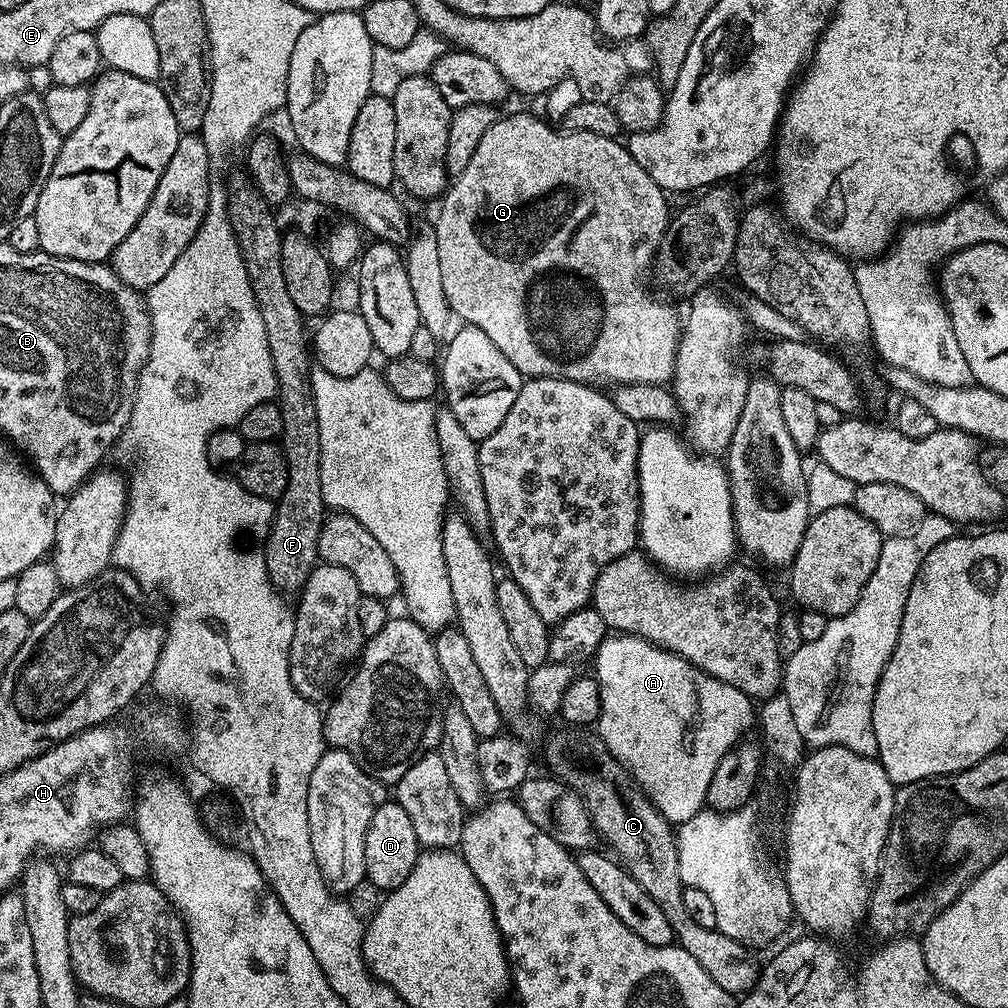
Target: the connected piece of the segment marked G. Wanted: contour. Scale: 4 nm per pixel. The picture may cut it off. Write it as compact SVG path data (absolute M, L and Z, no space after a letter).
M516 112L513 116L501 115L494 122L494 126L490 126L490 130L486 130L486 134L482 134L482 142L478 142L478 146L474 149L474 155L470 158L466 170L462 170L462 174L455 176L451 183L449 183L442 199L439 201L439 204L441 203L440 213L437 214L436 220L434 219L436 237L438 238L438 258L442 269L442 290L446 290L446 302L452 310L453 317L464 324L478 326L478 330L482 330L490 338L490 342L494 342L494 346L498 346L498 350L502 350L502 354L506 354L506 358L510 358L510 362L514 362L514 366L520 372L521 377L524 378L545 376L546 378L573 380L579 384L590 384L593 386L617 386L636 383L667 385L672 379L672 371L676 362L676 346L680 343L682 320L679 315L676 317L675 310L666 301L659 300L648 289L648 280L650 284L650 273L654 268L656 252L660 248L664 232L668 229L670 211L668 212L667 199L669 200L669 197L664 189L658 186L658 182L654 182L654 178L650 178L650 174L646 174L646 170L642 170L642 166L638 166L638 162L634 162L634 158L629 154L627 147L619 139L569 130L555 132L546 121L539 120L538 117L531 116L528 112Z

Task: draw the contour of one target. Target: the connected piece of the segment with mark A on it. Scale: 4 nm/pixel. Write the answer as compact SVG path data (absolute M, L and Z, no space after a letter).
M627 634L609 635L600 641L600 647L596 649L596 655L594 657L595 664L596 669L594 669L594 675L596 685L600 687L598 735L601 742L608 747L613 758L636 779L642 791L650 798L650 802L668 819L669 824L678 826L682 822L694 818L694 814L698 814L705 807L706 790L710 786L710 778L714 778L714 770L718 766L718 762L722 762L724 755L732 747L740 743L742 737L747 733L744 731L751 724L753 727L753 701L746 694L742 694L742 690L734 690L734 686L726 686L726 682L718 682L718 678L706 674L701 668L695 668L689 660L675 656L673 652L666 652L664 649L654 646L648 640L644 640L641 636L630 636Z

